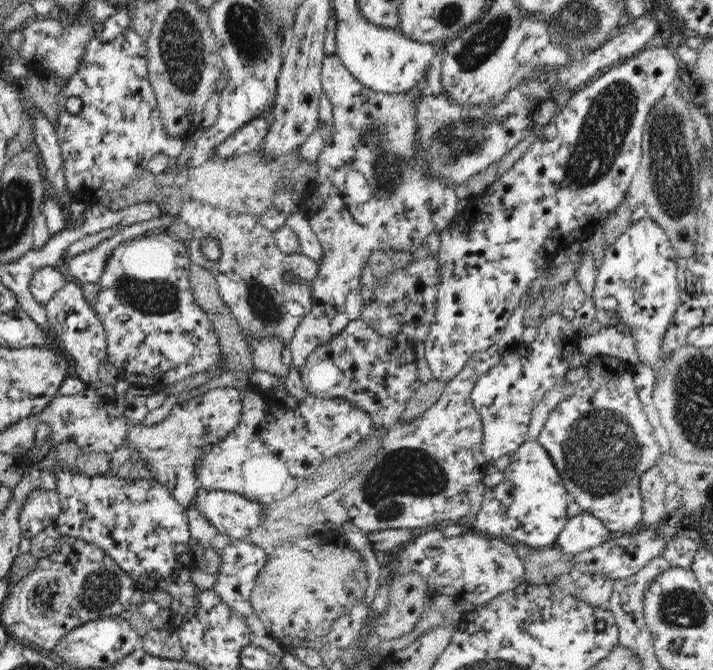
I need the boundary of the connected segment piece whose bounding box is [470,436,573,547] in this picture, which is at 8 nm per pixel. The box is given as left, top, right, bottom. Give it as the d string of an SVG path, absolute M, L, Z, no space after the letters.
M533 436L520 445L511 458L504 476L492 472L492 482L488 484L496 486L488 490L482 510L476 510L474 506L476 514L470 528L487 536L507 539L516 545L534 547L556 544L557 536L570 517L567 510L572 496L567 493L552 459Z

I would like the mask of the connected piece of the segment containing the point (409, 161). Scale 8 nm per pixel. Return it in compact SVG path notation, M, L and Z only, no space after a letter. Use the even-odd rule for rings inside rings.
M326 55L322 68L321 68L321 85L323 88L323 94L330 98L330 104L332 105L333 116L332 124L329 125L329 135L324 139L324 148L322 154L315 162L317 168L317 177L312 181L311 185L303 192L301 198L301 205L299 208L310 223L314 234L317 236L323 255L318 261L318 272L316 276L311 280L312 286L312 308L311 313L300 322L296 333L288 348L291 350L292 367L296 371L301 372L309 357L315 352L318 346L324 343L328 343L332 338L340 335L347 325L357 319L361 318L362 308L364 306L364 300L362 300L362 268L366 268L368 264L368 257L372 252L385 252L385 254L392 255L392 252L408 252L410 254L416 252L425 241L429 241L431 236L437 235L447 227L447 224L453 222L454 216L458 213L456 208L456 193L454 192L455 186L446 183L444 177L438 175L428 175L428 151L424 151L420 147L420 141L418 141L418 119L416 119L416 106L419 101L425 96L424 90L428 88L428 73L424 73L411 88L412 92L404 92L404 94L390 94L390 93L378 93L369 88L365 88L362 83L358 82L352 73L340 62L340 59L334 55ZM366 154L374 154L376 160L366 160Z

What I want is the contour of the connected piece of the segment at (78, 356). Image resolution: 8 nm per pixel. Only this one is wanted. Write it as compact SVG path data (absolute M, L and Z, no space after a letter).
M69 279L63 288L45 305L45 312L56 338L64 344L66 354L74 362L76 376L83 383L100 387L100 365L107 358L107 335L93 310L91 291Z

